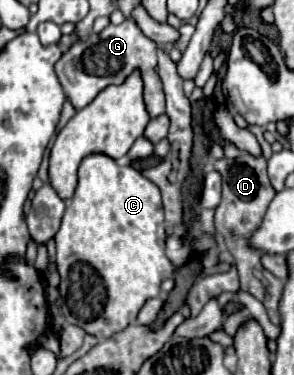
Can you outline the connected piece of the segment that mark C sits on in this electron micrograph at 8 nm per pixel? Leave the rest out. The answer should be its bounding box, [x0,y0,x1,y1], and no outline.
[54,154,174,340]

